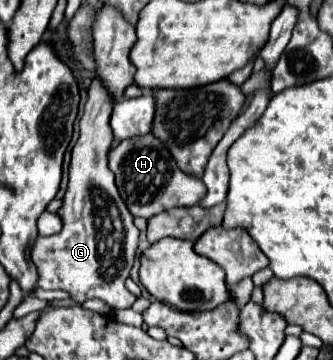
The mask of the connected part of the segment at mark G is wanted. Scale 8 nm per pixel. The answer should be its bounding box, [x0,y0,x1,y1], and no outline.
[31,82,139,308]

